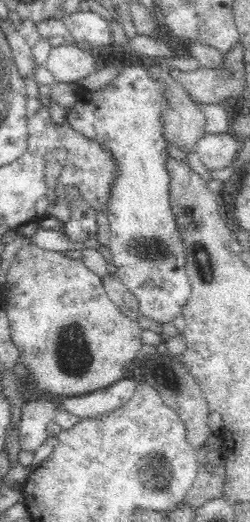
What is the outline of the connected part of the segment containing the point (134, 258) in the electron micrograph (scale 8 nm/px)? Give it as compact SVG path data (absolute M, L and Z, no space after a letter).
M125 63L118 76L97 91L80 89L80 102L68 110L66 119L70 126L85 137L99 142L109 149L115 158L115 181L111 185L111 195L106 202L106 217L110 225L108 248L116 276L121 283L138 299L138 313L163 325L171 323L187 305L191 297L191 282L186 270L186 250L182 233L175 221L175 214L169 201L170 175L166 166L167 139L162 132L161 113L167 109L167 91L160 79L150 77L148 65Z

